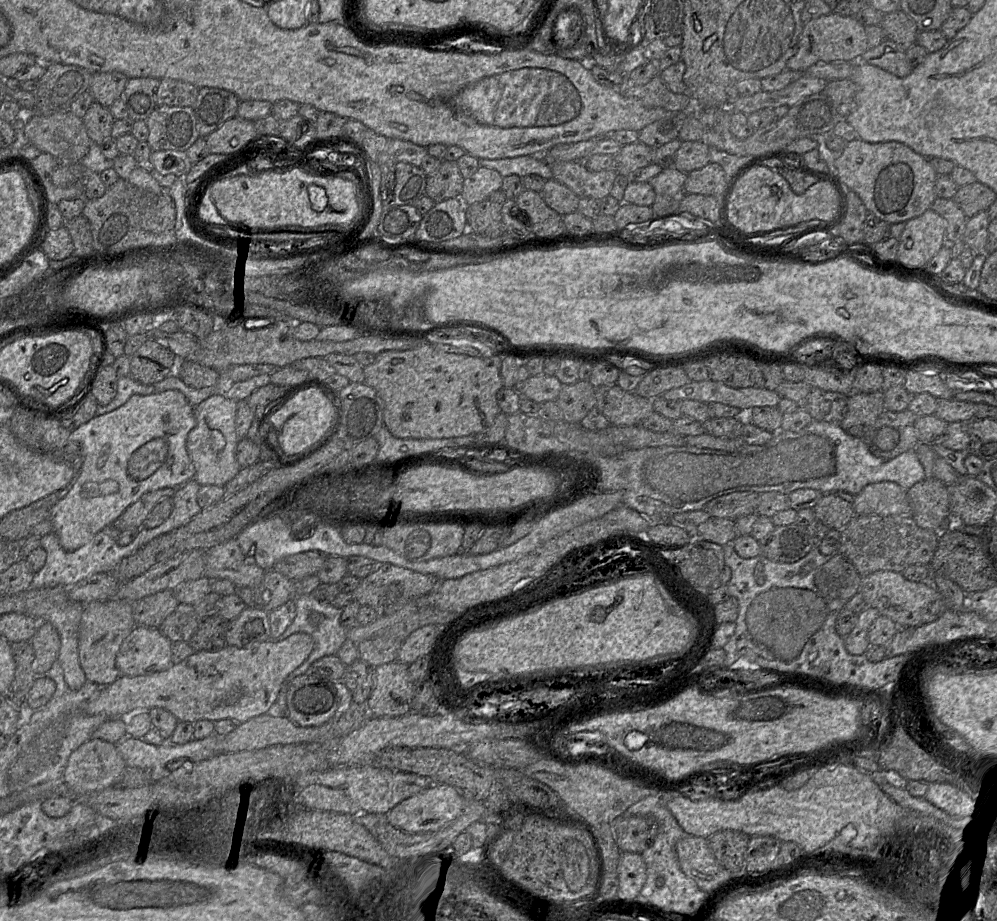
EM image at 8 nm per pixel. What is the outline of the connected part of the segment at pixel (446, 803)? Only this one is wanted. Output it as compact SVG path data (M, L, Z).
M434 784L431 787L403 800L385 815L396 828L411 833L426 833L438 830L457 819L465 808L465 798L453 786Z

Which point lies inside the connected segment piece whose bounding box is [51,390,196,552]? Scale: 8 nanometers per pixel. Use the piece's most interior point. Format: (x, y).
(140, 447)

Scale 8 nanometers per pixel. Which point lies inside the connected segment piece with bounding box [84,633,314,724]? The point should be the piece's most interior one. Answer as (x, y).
(234, 683)

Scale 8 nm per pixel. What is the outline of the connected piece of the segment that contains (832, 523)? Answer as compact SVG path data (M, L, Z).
M836 493L823 494L813 508L816 519L829 528L841 530L856 515L852 502L848 502Z

